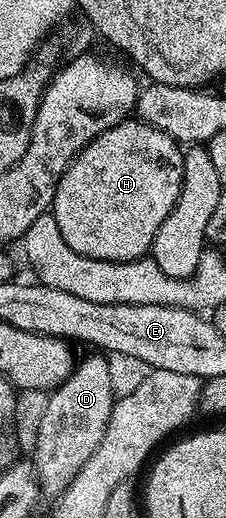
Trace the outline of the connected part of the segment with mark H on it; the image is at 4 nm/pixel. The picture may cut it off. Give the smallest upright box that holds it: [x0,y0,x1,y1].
[50,118,186,261]

